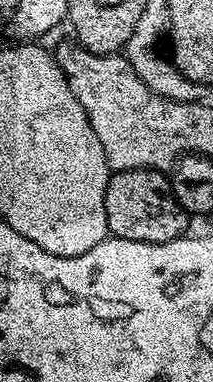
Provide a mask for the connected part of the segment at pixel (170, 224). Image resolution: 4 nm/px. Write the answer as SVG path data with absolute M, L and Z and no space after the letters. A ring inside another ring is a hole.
M160 170L119 171L109 176L105 208L107 225L118 239L143 241L144 243L166 243L182 238L186 234L187 212L173 195L173 185Z

